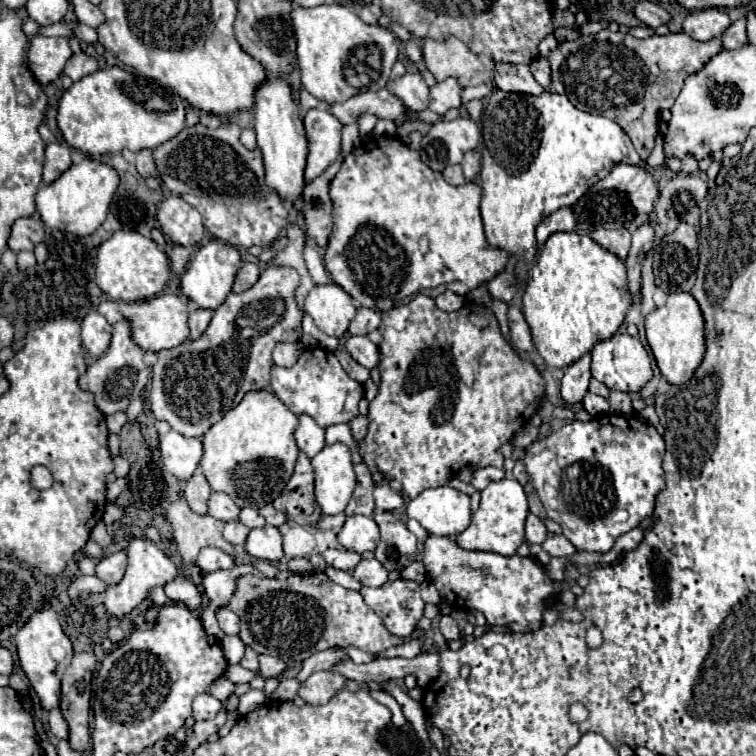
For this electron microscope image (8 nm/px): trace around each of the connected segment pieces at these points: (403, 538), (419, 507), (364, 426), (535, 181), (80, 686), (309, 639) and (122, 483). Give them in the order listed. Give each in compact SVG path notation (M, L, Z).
M378 510L374 520L380 526L380 542L374 550L376 560L384 564L388 572L404 570L418 554L416 536L392 512Z
M452 486L420 492L408 502L406 512L436 536L454 536L470 526L470 498Z
M358 414L356 418L352 418L352 420L350 420L350 428L352 428L352 434L354 434L356 442L364 440L364 436L366 436L366 430L368 430L368 418Z
M494 90L488 106L482 116L482 134L486 150L482 152L482 220L486 240L496 246L504 248L506 252L518 258L516 276L526 282L526 272L536 260L536 226L546 216L556 212L562 206L576 204L584 192L596 184L604 174L612 170L612 166L624 164L640 164L640 156L634 150L628 134L610 118L588 114L578 110L566 96L556 92L542 92L540 96L532 94L516 94L516 92L502 92Z
M80 652L74 654L72 664L64 672L62 678L62 694L60 694L60 710L70 728L70 748L78 752L88 752L90 748L90 682L92 672L96 668L94 654Z
M314 572L310 576L290 574L282 580L268 580L252 574L240 576L238 588L226 608L240 616L240 638L244 644L252 646L258 654L282 658L286 664L292 660L302 662L314 652L338 644L352 644L366 652L384 652L402 642L384 628L384 622L364 604L360 592L338 586L324 572Z
M118 478L112 484L108 484L108 502L114 502L122 494L122 490L126 488L126 484L128 484L126 478Z

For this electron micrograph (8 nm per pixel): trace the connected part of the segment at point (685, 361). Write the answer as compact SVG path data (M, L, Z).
M672 292L664 306L646 316L646 338L662 376L670 384L688 382L704 358L704 316L690 292Z

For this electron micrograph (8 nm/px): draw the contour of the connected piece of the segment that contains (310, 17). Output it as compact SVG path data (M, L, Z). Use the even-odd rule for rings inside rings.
M340 4L316 8L294 6L288 14L296 36L296 56L302 70L302 88L328 104L344 102L366 90L386 86L390 68L398 60L398 38L384 26L364 24L356 12Z

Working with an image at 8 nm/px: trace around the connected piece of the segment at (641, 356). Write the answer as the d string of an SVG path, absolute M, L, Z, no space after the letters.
M614 334L610 340L604 340L592 348L592 376L604 382L610 390L620 392L640 392L648 380L652 380L650 356L640 344L638 338L630 334Z

